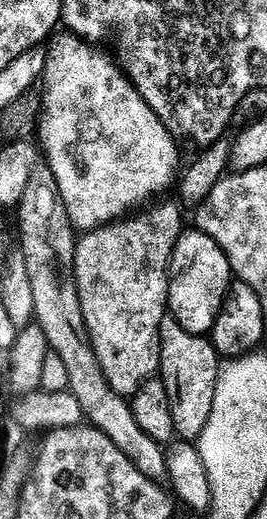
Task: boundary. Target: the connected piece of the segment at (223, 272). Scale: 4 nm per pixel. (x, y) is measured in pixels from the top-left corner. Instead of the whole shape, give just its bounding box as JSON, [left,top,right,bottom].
[167,231,234,335]

